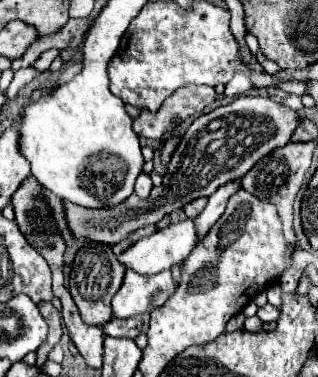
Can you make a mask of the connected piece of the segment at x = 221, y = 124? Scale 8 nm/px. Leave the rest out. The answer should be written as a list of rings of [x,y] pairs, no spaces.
[[[238,96],[230,104],[198,116],[186,128],[176,152],[170,158],[166,174],[162,176],[162,186],[154,186],[148,198],[138,198],[138,194],[132,194],[124,202],[108,208],[84,208],[64,202],[68,228],[74,238],[114,246],[134,230],[160,222],[172,210],[184,208],[188,202],[200,196],[210,196],[220,186],[240,180],[256,162],[290,142],[300,118],[302,112],[288,110],[272,98]]]

